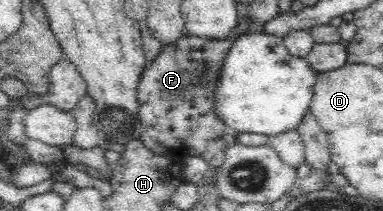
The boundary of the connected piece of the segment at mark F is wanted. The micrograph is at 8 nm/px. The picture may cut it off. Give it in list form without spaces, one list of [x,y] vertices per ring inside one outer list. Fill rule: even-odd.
[[[243,18],[240,20],[235,34],[229,37],[229,40],[207,40],[185,34],[181,40],[177,40],[177,44],[164,46],[159,56],[155,58],[155,62],[151,66],[146,66],[137,87],[137,96],[140,106],[139,117],[143,128],[140,140],[151,152],[166,157],[173,156],[176,159],[197,156],[205,150],[205,142],[228,133],[227,128],[221,120],[216,118],[216,112],[213,111],[213,93],[211,92],[217,86],[217,76],[219,76],[225,54],[237,37],[248,32],[247,22],[244,22]]]

